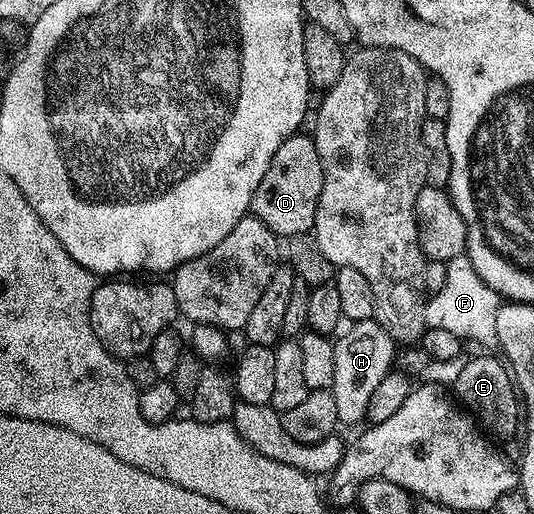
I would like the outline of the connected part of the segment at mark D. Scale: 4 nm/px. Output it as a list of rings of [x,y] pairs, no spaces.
[[[303,136],[285,139],[285,143],[277,147],[277,155],[273,155],[273,163],[269,163],[265,179],[257,183],[257,191],[251,200],[250,212],[280,239],[311,233],[315,227],[317,203],[321,199],[323,186],[323,168],[314,140],[310,136]]]

